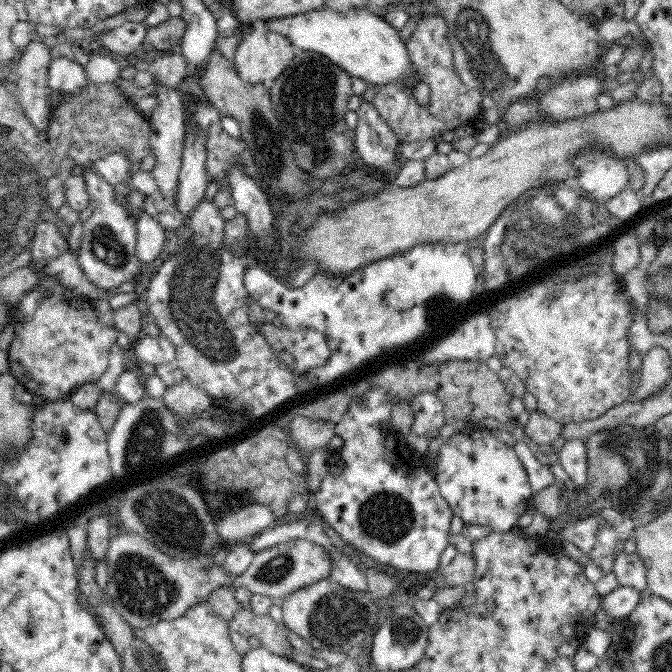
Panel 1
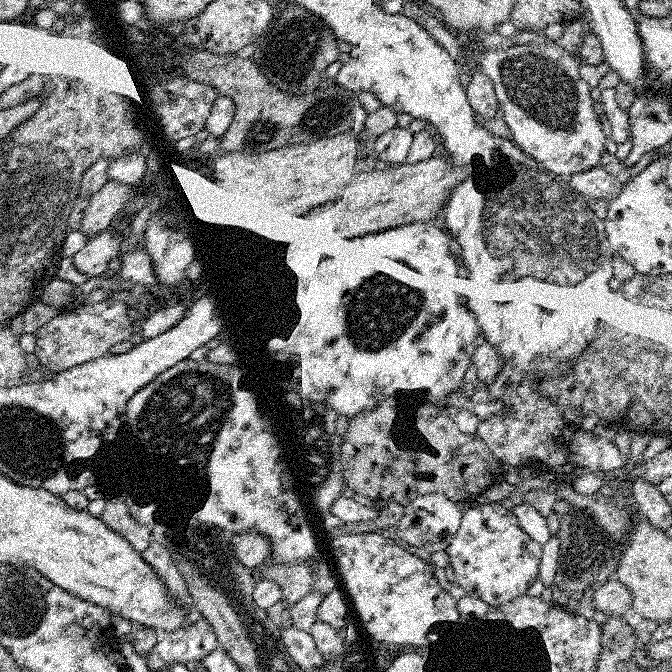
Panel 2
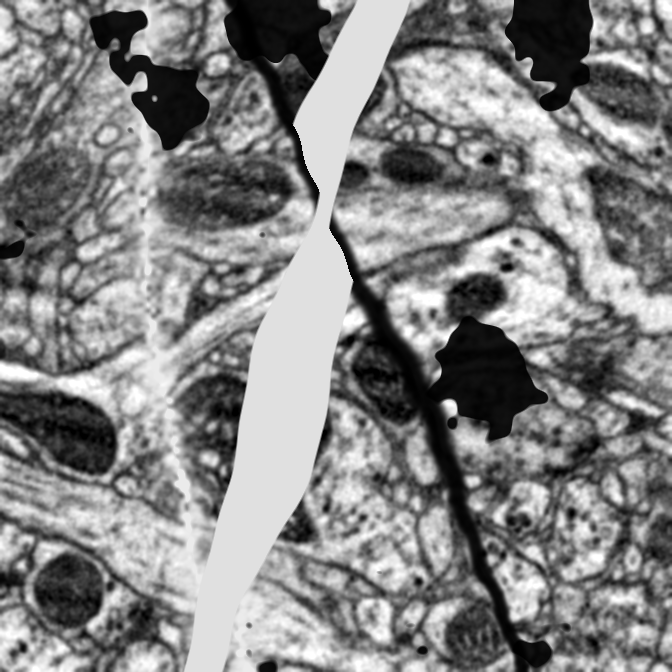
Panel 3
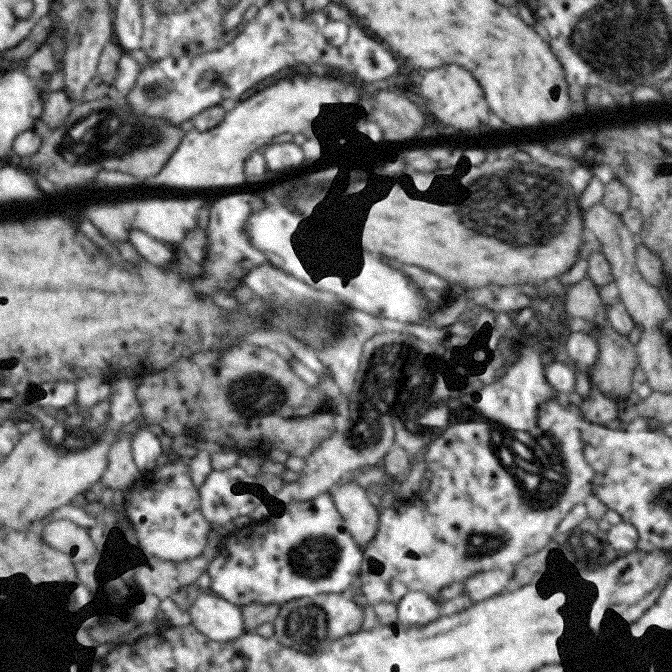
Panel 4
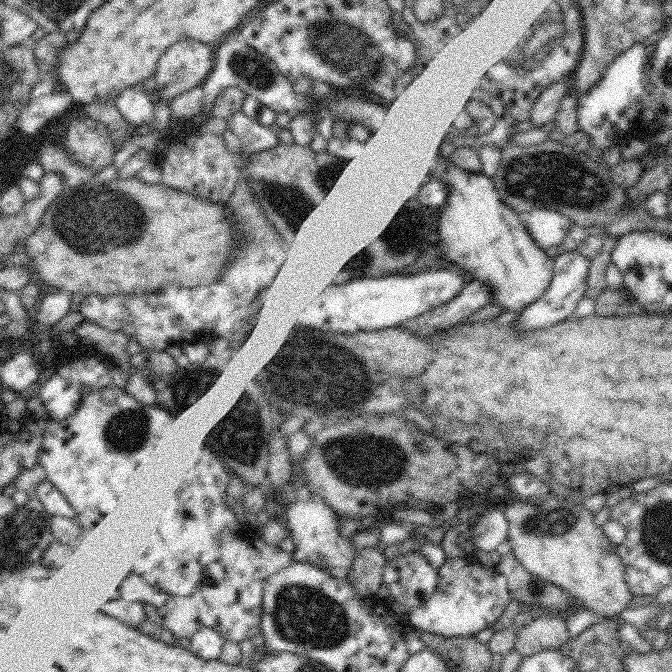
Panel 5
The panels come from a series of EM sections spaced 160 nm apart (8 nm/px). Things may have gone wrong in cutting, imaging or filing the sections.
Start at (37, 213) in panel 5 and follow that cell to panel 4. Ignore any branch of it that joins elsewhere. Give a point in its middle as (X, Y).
(645, 306)

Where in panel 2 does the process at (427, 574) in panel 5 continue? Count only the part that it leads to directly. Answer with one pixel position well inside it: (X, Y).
(431, 520)

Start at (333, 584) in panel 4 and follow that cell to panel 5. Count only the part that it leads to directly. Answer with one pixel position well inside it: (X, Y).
(304, 612)

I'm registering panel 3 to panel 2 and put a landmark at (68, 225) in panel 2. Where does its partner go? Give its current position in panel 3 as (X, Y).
(97, 205)

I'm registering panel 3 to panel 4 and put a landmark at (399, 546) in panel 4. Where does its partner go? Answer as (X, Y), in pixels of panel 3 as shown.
(401, 544)

